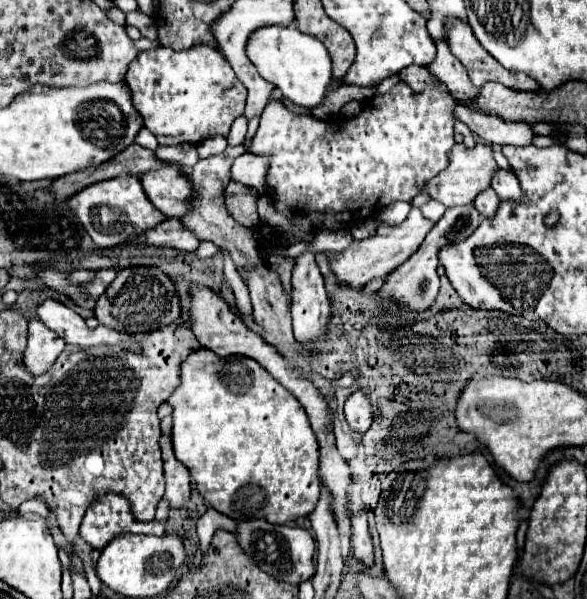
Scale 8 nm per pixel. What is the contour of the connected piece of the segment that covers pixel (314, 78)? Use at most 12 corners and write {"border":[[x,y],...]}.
{"border":[[297,28],[251,32],[247,58],[309,110],[331,84],[331,60]]}

